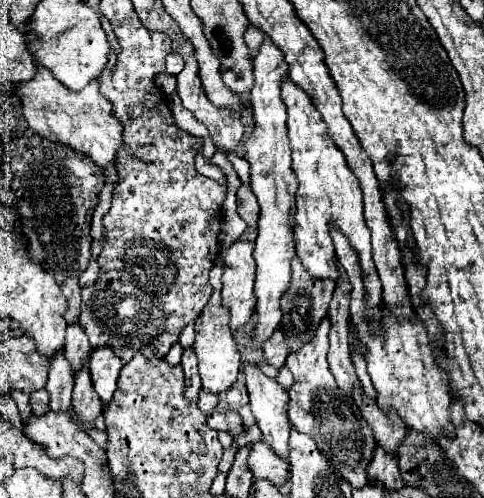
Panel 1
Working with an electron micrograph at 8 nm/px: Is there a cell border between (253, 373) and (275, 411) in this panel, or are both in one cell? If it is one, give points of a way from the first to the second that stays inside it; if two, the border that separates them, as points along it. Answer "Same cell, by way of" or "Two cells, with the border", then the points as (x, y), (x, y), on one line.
Same cell, by way of (263, 404)

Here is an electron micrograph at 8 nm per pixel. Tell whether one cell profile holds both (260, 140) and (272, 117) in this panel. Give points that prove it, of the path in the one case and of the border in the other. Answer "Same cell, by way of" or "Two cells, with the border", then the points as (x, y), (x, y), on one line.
Same cell, by way of (268, 129)

